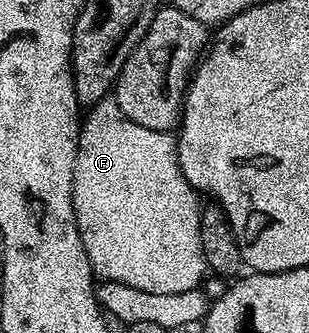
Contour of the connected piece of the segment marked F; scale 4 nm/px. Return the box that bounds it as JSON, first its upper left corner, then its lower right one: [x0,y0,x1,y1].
[74,96,208,295]

